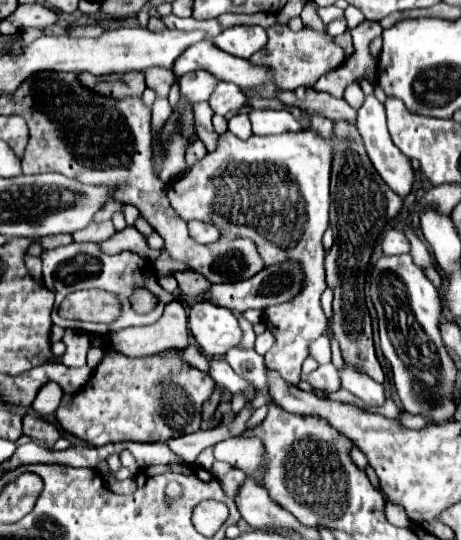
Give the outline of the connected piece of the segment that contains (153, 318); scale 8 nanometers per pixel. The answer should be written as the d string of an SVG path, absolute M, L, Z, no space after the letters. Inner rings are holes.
M71 242L69 246L59 246L59 248L53 248L53 250L45 250L41 254L41 260L43 260L43 284L55 292L55 310L53 310L53 324L61 326L61 328L75 328L75 330L83 330L87 334L97 334L97 336L105 336L113 330L121 330L121 328L127 328L127 326L145 326L145 324L153 324L161 318L163 314L163 308L175 300L175 296L167 290L163 290L159 284L157 284L157 278L153 274L153 268L151 264L141 258L139 254L135 252L129 252L129 250L123 250L119 254L105 254L99 250L97 244L91 244L91 242L85 242L85 244L77 244L77 242ZM135 286L145 286L149 288L151 292L155 292L159 296L159 306L151 312L151 314L135 314L131 310L131 304L129 304L129 296L131 296L131 290ZM87 288L101 288L101 290L109 290L113 294L117 294L121 298L121 314L117 316L117 320L109 322L109 324L95 324L95 322L77 322L77 320L65 320L65 318L59 318L57 314L57 308L61 304L61 300L71 294L71 292L77 292L77 290L87 290Z

